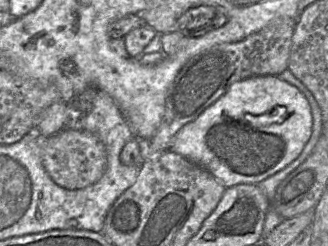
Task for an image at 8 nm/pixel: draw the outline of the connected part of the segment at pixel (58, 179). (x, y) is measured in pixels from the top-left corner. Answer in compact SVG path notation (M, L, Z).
M63 129L50 136L38 136L38 146L43 166L59 186L75 190L97 182L107 167L107 151L101 139L89 132Z

